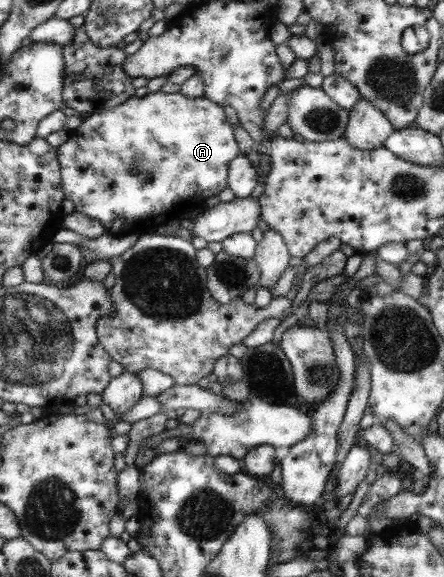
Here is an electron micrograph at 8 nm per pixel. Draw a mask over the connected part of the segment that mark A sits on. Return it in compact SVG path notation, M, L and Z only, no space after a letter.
M160 90L149 92L143 97L134 96L114 108L108 108L104 112L91 116L85 116L83 124L71 131L71 139L59 148L67 198L75 203L77 212L90 216L90 218L101 220L105 224L108 233L118 236L156 233L157 228L169 223L172 216L176 218L176 214L180 214L180 212L204 207L204 202L208 198L218 196L222 190L226 190L229 187L229 164L238 156L238 144L236 144L236 140L232 136L231 122L226 120L226 116L224 116L225 110L222 110L222 107L222 105L208 100L205 96L193 99L182 96L179 92L163 93Z

